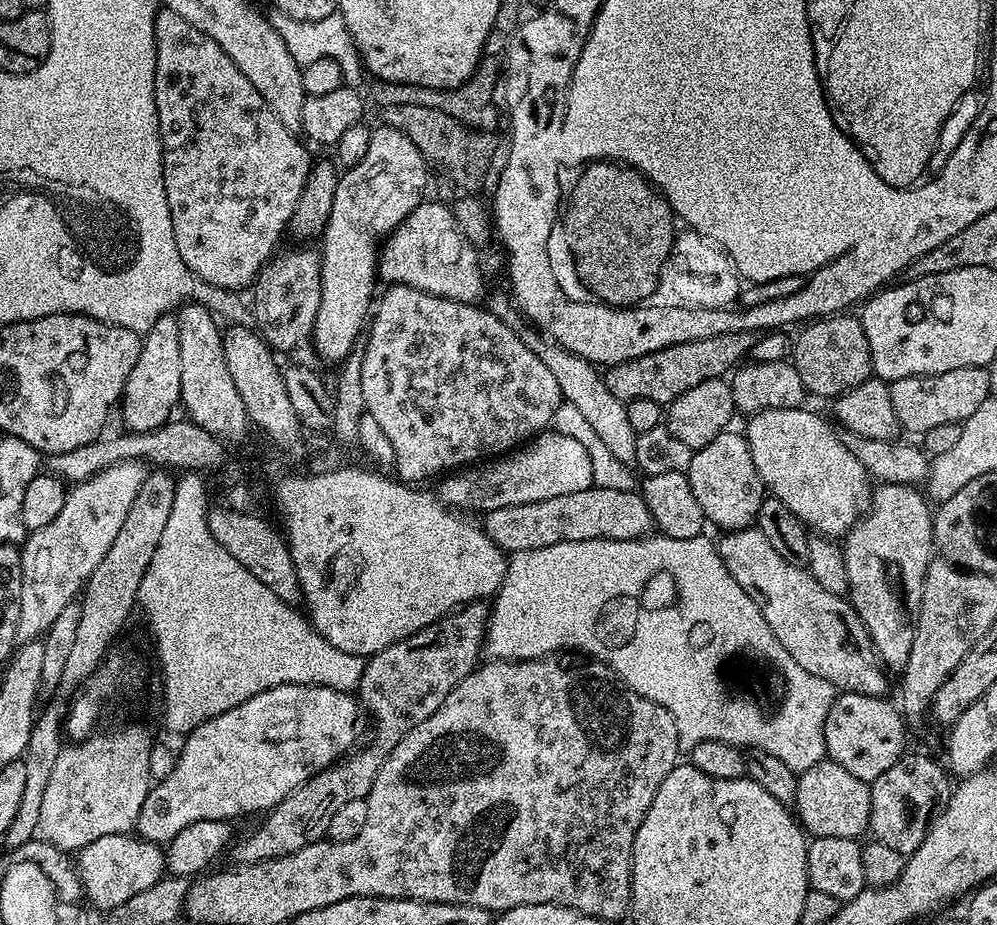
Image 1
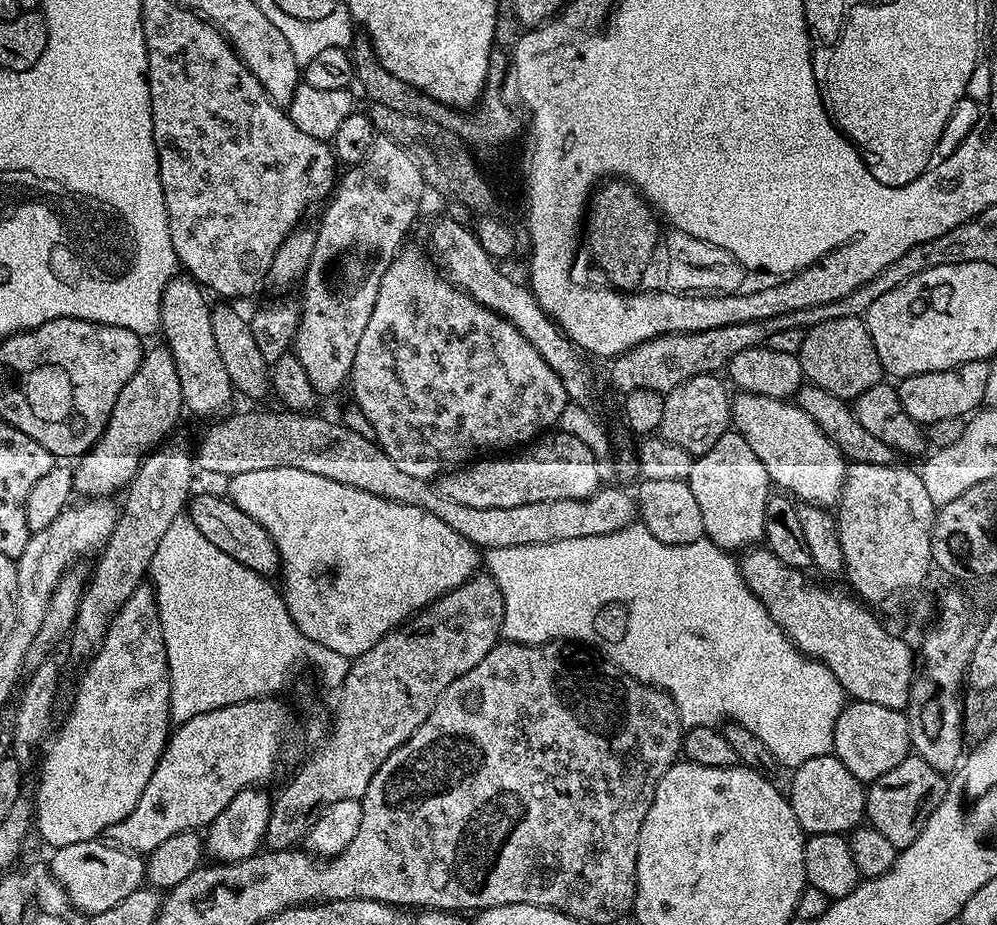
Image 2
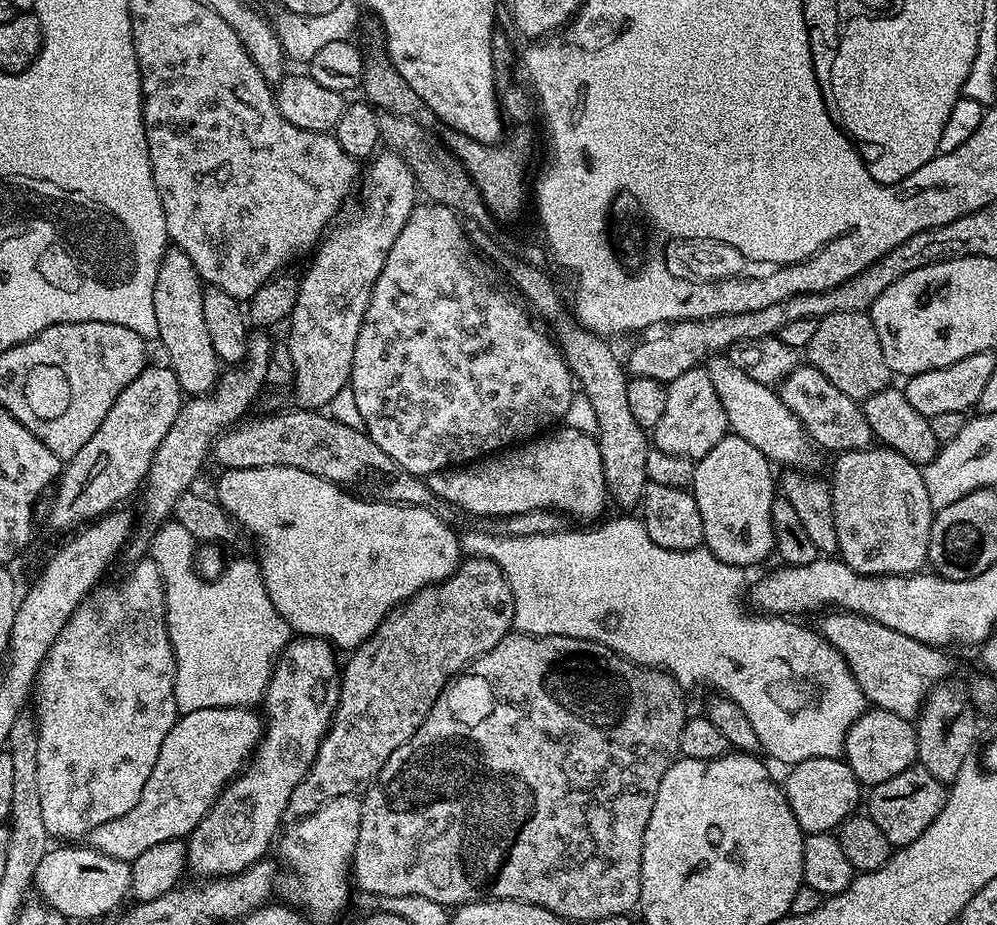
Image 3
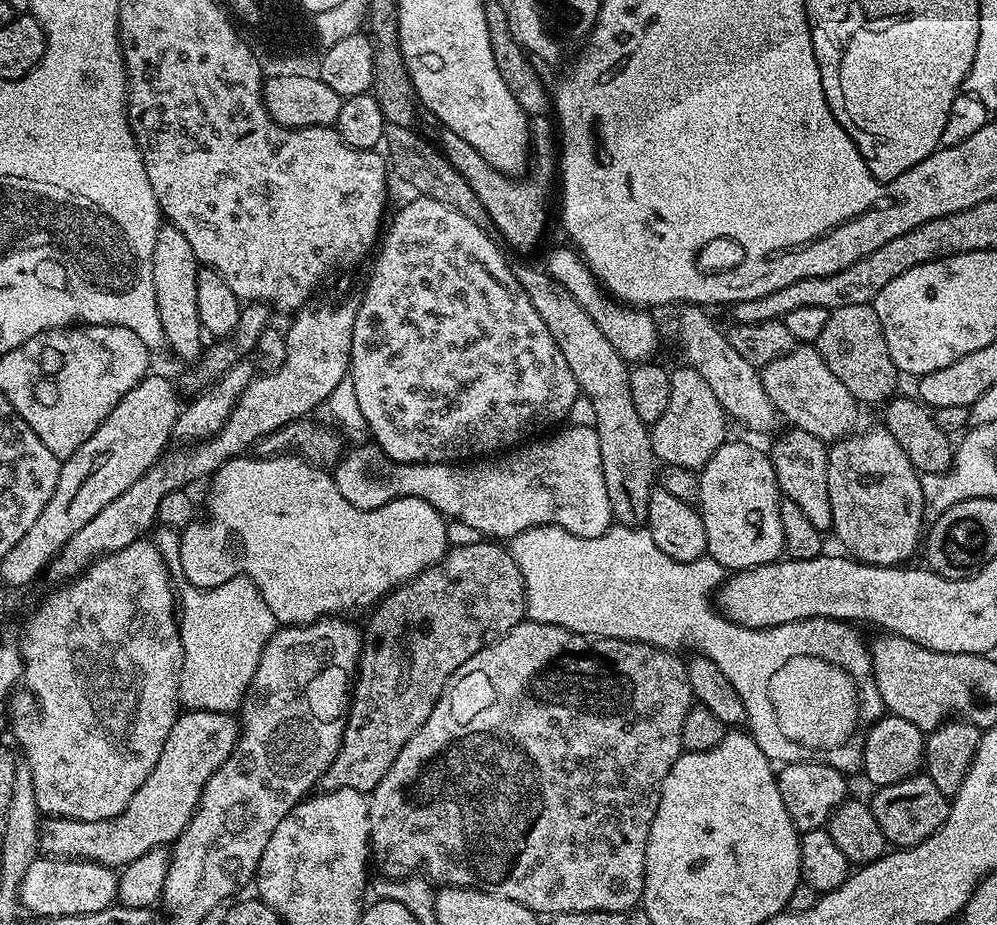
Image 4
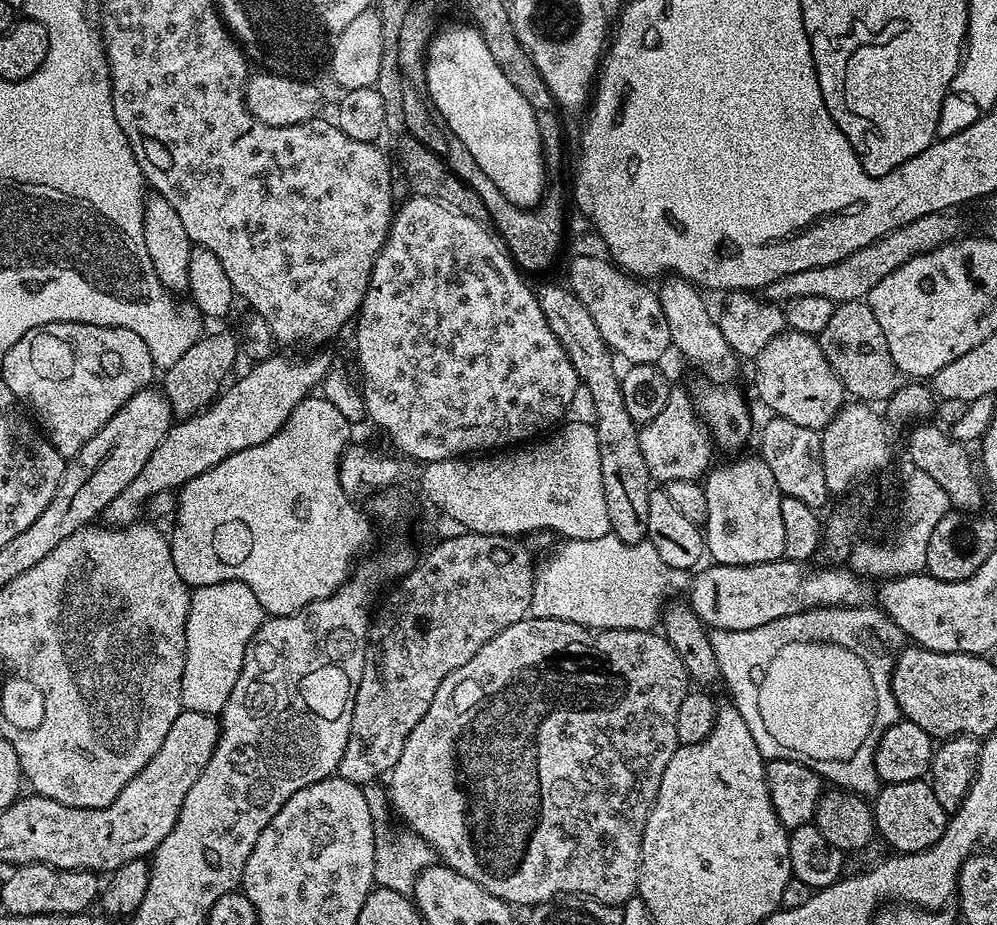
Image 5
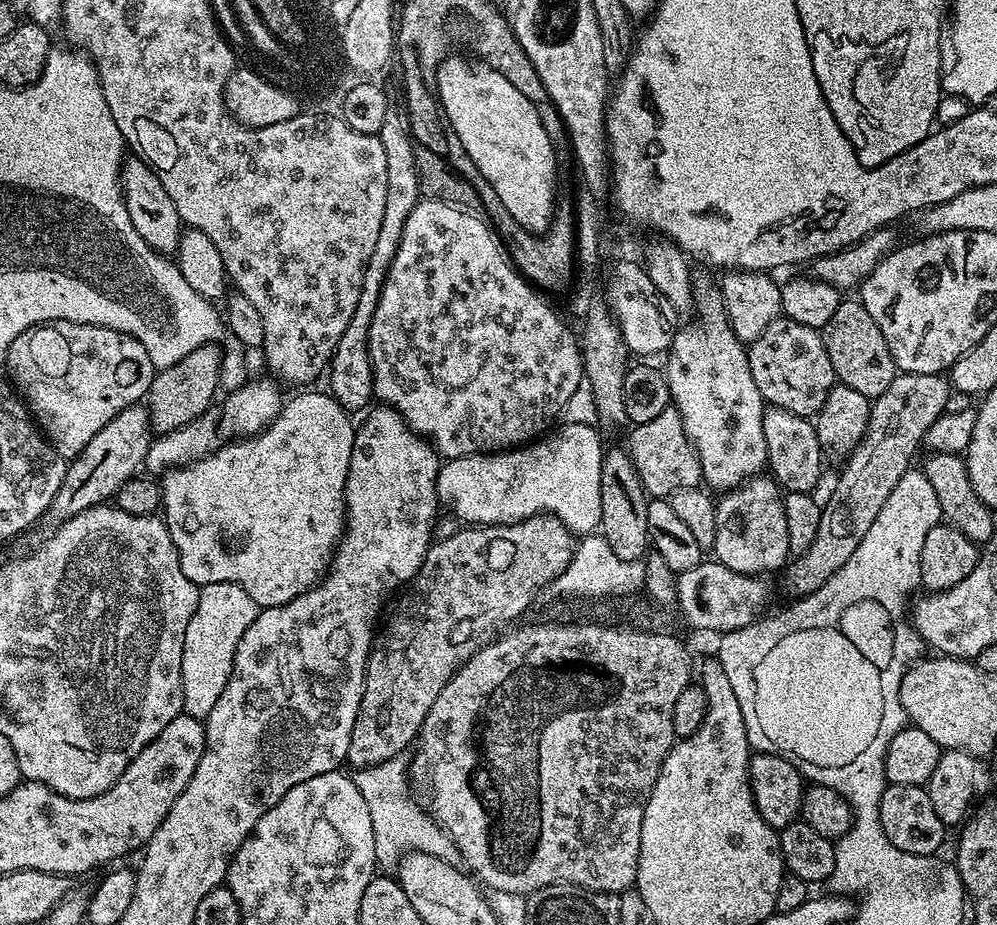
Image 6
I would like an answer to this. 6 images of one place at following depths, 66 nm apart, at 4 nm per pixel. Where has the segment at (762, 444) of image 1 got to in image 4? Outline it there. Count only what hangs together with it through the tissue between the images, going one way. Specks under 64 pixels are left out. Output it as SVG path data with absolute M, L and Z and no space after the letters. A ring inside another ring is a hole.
M684 306L679 309L680 317L676 320L676 332L680 335L680 344L684 347L684 356L687 367L698 370L698 374L702 374L702 378L706 378L706 386L710 386L710 390L714 390L714 398L718 398L718 402L724 407L725 413L733 421L737 420L740 424L745 424L752 432L764 432L771 426L775 420L778 420L778 413L775 406L767 397L766 390L763 389L761 373L750 362L746 362L746 358L742 358L742 354L738 354L738 350L734 350L734 346L730 346L727 335L716 326L715 322L707 316L705 309L700 306Z

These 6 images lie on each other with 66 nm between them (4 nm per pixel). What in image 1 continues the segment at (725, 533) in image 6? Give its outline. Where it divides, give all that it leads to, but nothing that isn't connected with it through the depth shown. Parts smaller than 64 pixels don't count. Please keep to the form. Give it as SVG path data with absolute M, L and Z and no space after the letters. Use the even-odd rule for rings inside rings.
M726 430L706 446L695 449L687 470L690 490L702 506L705 521L717 524L720 530L753 527L758 510L766 495L763 482L754 466L750 446L743 435Z

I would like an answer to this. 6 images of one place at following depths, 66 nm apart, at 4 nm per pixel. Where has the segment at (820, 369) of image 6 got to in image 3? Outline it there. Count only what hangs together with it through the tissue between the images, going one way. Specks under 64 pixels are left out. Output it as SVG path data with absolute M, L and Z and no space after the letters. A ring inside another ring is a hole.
M801 364L783 381L778 388L783 404L799 418L808 437L817 446L824 446L834 454L852 449L871 447L874 437L866 422L861 405L848 395L842 394L821 371L809 364Z

